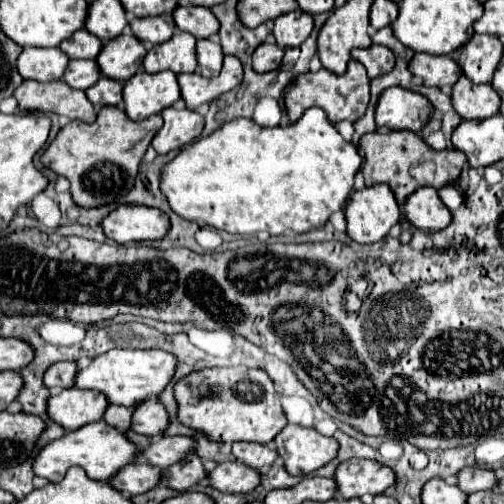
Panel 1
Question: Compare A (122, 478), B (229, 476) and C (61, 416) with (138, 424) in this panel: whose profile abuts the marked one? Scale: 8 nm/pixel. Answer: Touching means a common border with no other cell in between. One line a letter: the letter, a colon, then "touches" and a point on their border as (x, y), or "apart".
A: apart
B: apart
C: apart

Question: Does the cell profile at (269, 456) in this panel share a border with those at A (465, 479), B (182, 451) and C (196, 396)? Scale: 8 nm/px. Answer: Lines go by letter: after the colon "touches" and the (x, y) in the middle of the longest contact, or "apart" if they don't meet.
A: apart
B: apart
C: touches (252, 442)

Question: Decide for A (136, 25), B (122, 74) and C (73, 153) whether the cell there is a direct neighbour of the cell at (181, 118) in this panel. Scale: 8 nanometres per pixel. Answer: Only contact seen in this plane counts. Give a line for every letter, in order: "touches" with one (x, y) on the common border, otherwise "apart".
A: apart
B: apart
C: touches (158, 129)

